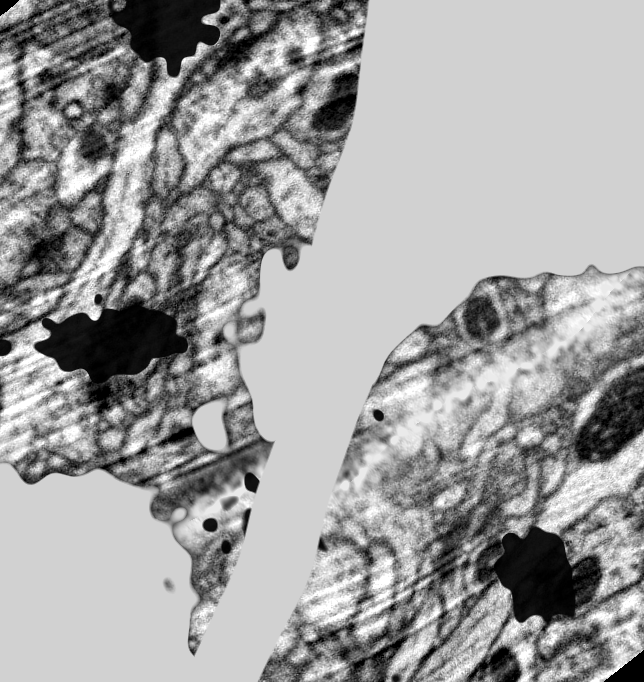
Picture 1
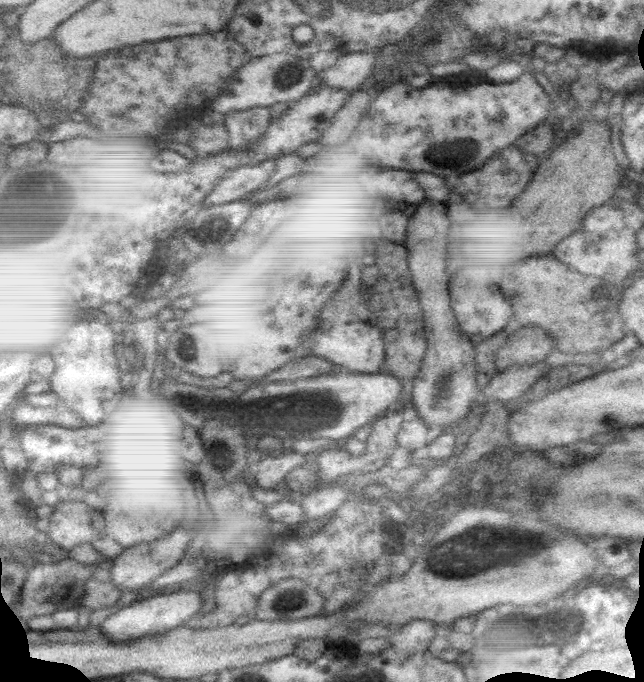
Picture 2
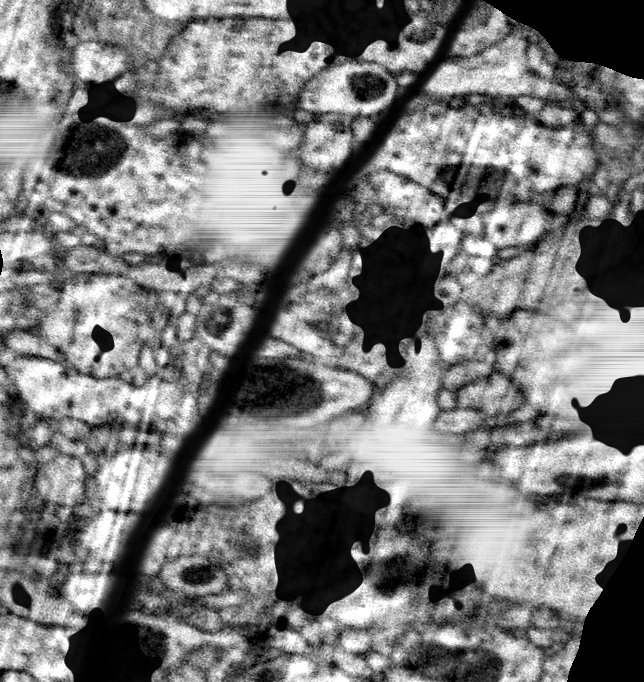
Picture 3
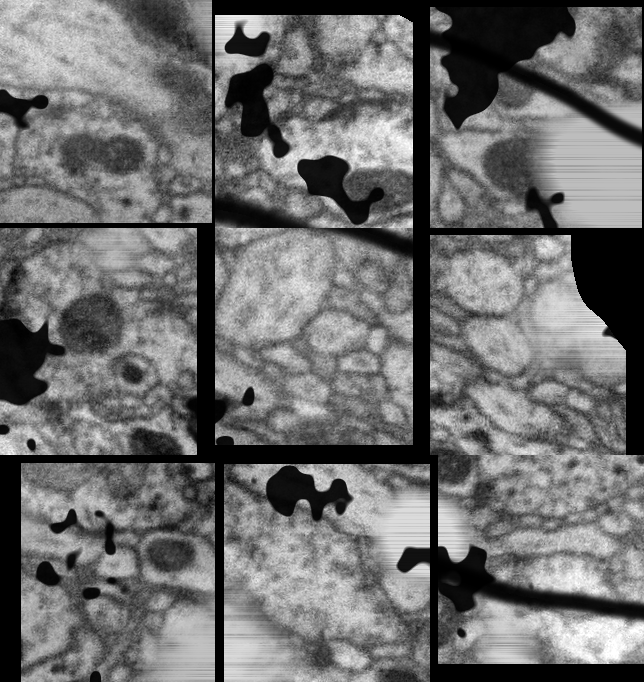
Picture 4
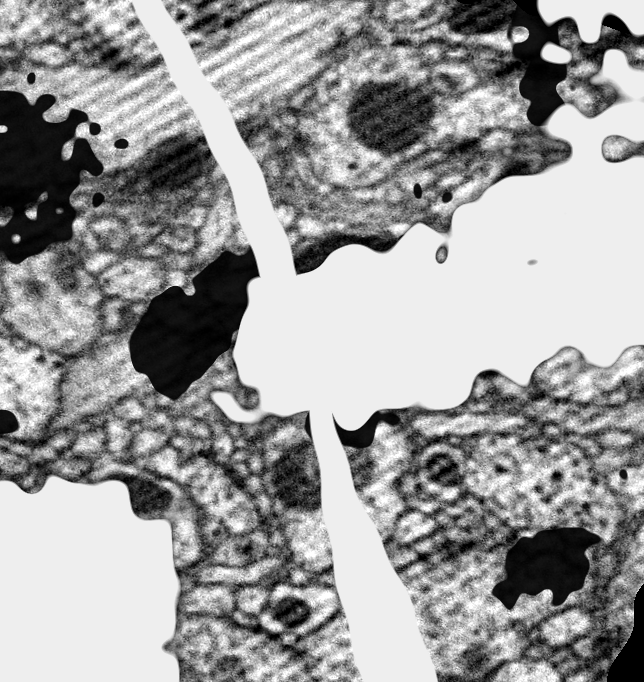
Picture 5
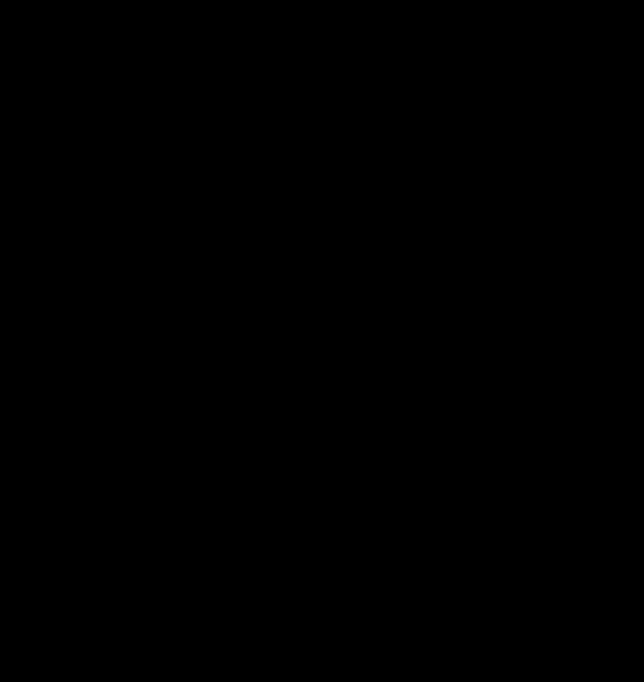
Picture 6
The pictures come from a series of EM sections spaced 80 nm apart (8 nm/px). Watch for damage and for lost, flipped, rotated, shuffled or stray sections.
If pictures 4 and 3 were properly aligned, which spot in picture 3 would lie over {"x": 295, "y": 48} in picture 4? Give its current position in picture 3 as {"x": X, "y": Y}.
{"x": 595, "y": 70}

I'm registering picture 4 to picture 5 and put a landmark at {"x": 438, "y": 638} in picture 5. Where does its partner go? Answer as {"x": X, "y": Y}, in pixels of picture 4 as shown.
{"x": 267, "y": 529}

